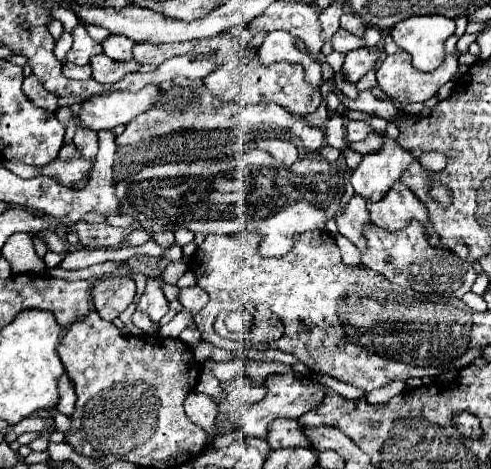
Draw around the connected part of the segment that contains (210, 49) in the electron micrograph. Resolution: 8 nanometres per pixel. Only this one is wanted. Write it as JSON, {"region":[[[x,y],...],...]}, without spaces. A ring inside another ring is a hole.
{"region":[[[219,33],[211,39],[197,39],[197,41],[189,41],[189,43],[143,41],[143,43],[135,43],[133,57],[139,65],[145,65],[145,63],[159,65],[173,55],[183,55],[183,53],[191,53],[191,51],[195,51],[199,55],[209,55],[209,59],[215,63],[213,73],[209,73],[205,77],[205,85],[221,101],[237,101],[241,105],[277,103],[283,109],[287,109],[289,113],[297,113],[297,115],[313,113],[321,103],[321,93],[317,91],[317,87],[313,87],[305,81],[305,69],[299,63],[280,62],[275,65],[261,65],[255,49],[241,43],[231,33]],[[245,55],[249,61],[245,61]]]}

